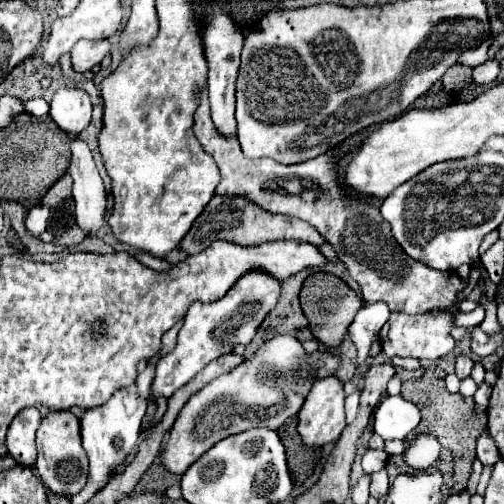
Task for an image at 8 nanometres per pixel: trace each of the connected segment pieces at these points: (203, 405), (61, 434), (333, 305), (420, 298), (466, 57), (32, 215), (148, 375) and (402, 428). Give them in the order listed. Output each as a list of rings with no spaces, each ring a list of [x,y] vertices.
[[[278,335],[266,341],[252,357],[230,373],[216,377],[204,389],[190,397],[180,411],[170,431],[170,441],[164,449],[162,465],[172,473],[184,473],[204,451],[228,435],[248,431],[252,427],[280,429],[290,417],[294,417],[314,381],[336,375],[342,359],[336,353],[306,353],[302,343],[290,335]]]
[[[50,411],[42,419],[42,425],[36,435],[38,435],[38,439],[36,439],[36,445],[38,445],[36,471],[38,471],[40,479],[44,481],[44,485],[48,489],[52,489],[58,495],[62,495],[62,493],[76,495],[84,487],[86,475],[88,475],[88,457],[82,449],[78,415],[74,415],[72,411]]]
[[[314,273],[304,281],[302,293],[300,293],[300,301],[302,301],[302,309],[304,315],[310,323],[310,329],[314,333],[314,337],[318,341],[322,341],[328,349],[336,349],[340,347],[340,343],[344,341],[350,323],[354,321],[358,309],[362,307],[362,299],[336,275],[330,273]]]
[[[206,85],[196,87],[196,97],[198,109],[194,113],[194,135],[202,149],[218,163],[222,175],[222,181],[216,187],[218,195],[244,195],[270,213],[298,217],[314,225],[346,263],[352,279],[358,281],[366,303],[384,301],[388,303],[390,311],[420,315],[432,309],[448,309],[458,301],[458,295],[470,283],[470,277],[462,279],[456,271],[430,269],[428,265],[422,265],[420,261],[414,261],[402,253],[402,247],[398,241],[394,241],[392,229],[388,221],[382,219],[376,201],[354,193],[354,189],[348,193],[346,185],[338,181],[338,167],[344,155],[332,149],[298,165],[280,165],[272,159],[248,159],[238,145],[238,137],[222,137],[222,133],[218,133],[214,127]]]
[[[490,33],[478,47],[474,48],[474,51],[466,51],[466,53],[460,57],[460,63],[462,63],[462,65],[470,65],[470,67],[476,67],[476,65],[485,63],[488,59],[488,49],[493,44],[495,36],[496,34]]]
[[[36,205],[28,211],[28,215],[24,219],[24,227],[26,227],[30,237],[40,239],[42,233],[48,231],[50,221],[52,221],[52,209],[46,207],[46,205]]]
[[[148,363],[148,367],[138,375],[136,379],[136,385],[138,385],[138,395],[142,399],[148,401],[150,397],[150,385],[152,385],[152,379],[154,379],[154,363]]]
[[[386,397],[373,416],[373,430],[386,439],[405,439],[420,423],[420,411],[414,403],[398,397]]]

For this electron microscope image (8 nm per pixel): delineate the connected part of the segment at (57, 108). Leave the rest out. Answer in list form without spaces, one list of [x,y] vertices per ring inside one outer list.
[[[68,87],[62,91],[56,91],[50,101],[50,117],[56,121],[60,129],[64,129],[70,135],[78,135],[92,117],[92,101],[90,95],[84,89]]]

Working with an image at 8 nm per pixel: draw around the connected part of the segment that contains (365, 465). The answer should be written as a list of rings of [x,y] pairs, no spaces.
[[[366,451],[364,457],[362,457],[362,469],[364,473],[374,473],[374,471],[380,471],[386,467],[386,461],[388,461],[388,453],[386,451]]]

